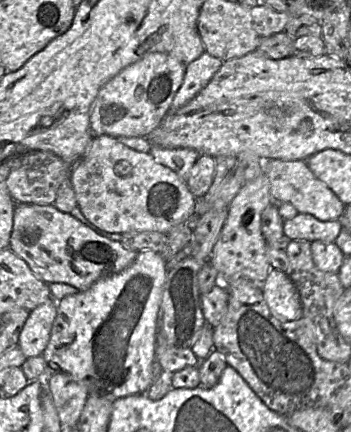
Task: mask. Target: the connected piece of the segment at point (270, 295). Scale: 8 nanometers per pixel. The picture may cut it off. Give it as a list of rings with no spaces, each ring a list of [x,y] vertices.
[[[271,269],[262,287],[263,298],[271,313],[281,321],[302,317],[299,294],[289,276]]]

